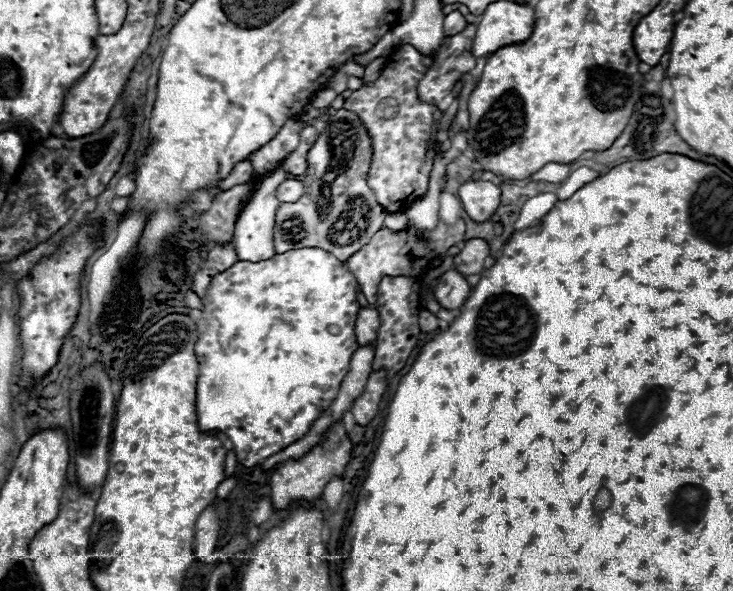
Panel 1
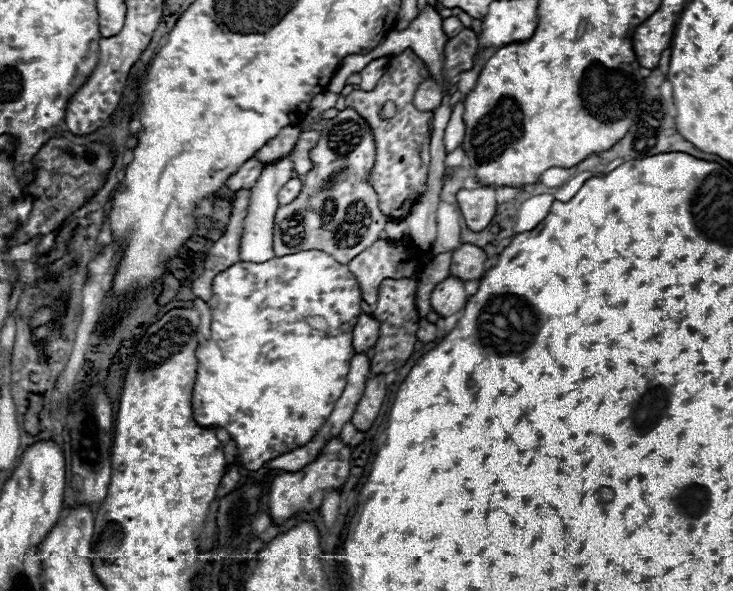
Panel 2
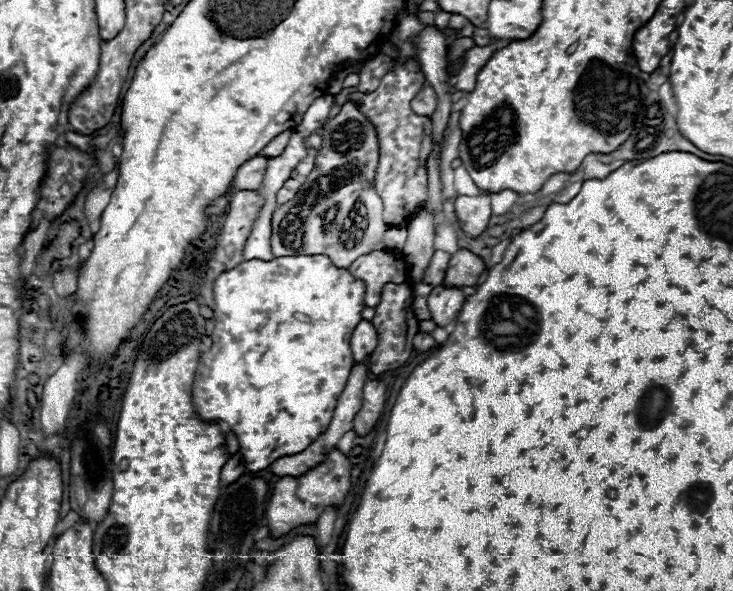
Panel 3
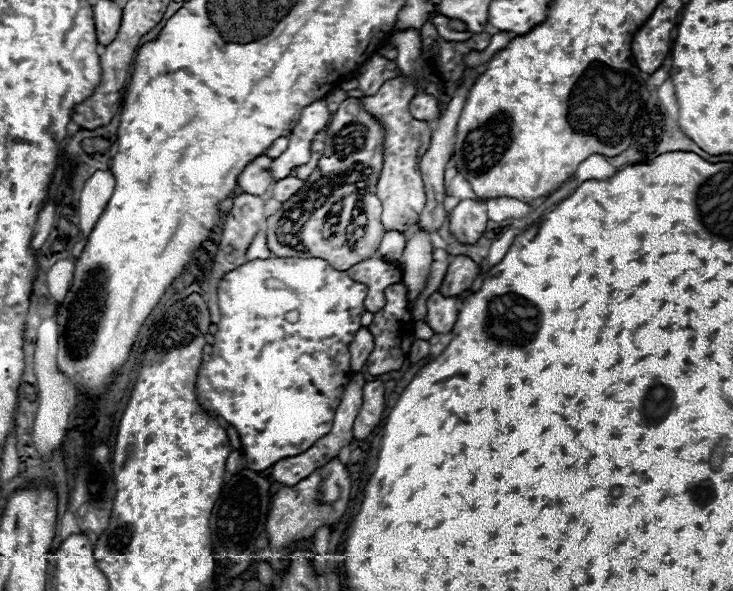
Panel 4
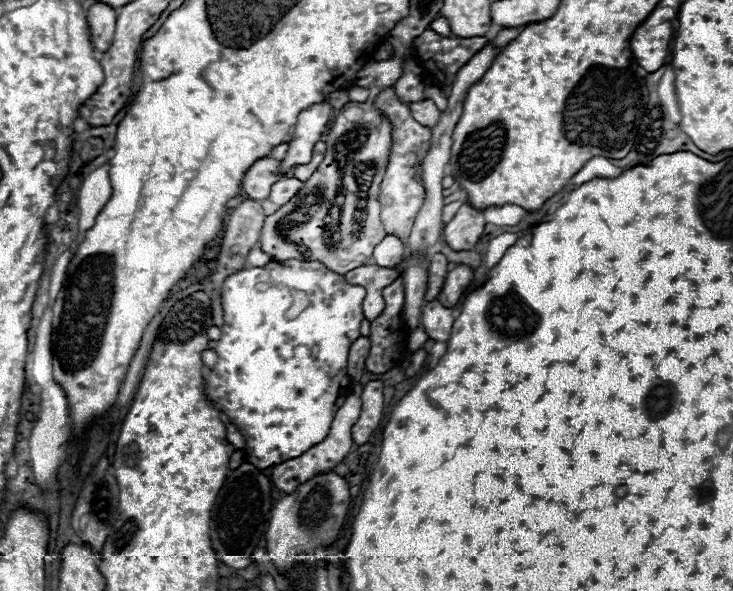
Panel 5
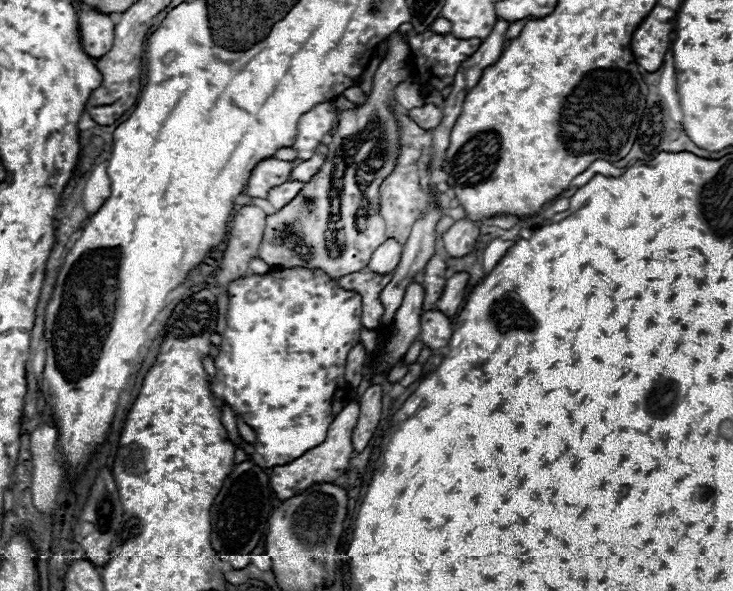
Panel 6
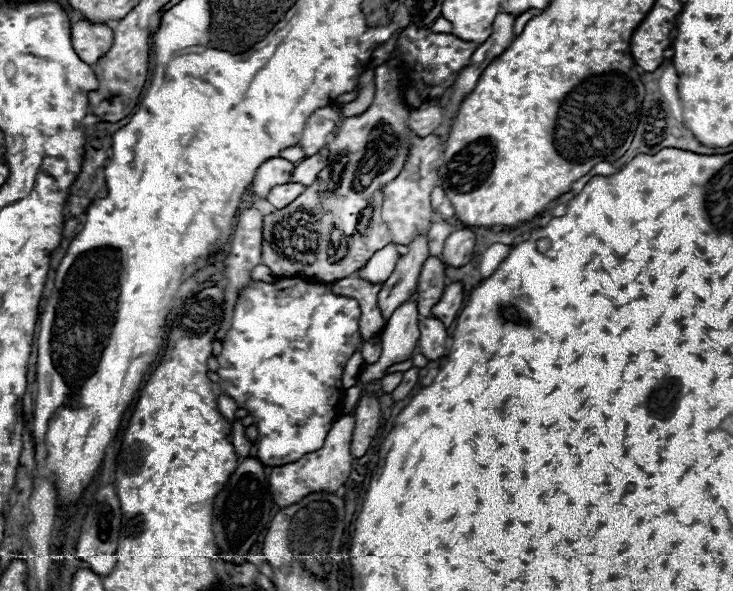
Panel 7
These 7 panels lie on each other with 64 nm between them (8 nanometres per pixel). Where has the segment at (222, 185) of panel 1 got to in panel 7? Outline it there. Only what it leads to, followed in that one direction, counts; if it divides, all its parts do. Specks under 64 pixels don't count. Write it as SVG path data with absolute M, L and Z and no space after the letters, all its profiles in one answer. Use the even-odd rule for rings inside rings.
M272 158L272 160L266 160L258 170L256 170L256 176L252 180L252 186L250 190L256 194L256 196L266 196L270 192L270 188L274 188L276 184L286 184L290 180L290 174L292 170L296 168L294 162L290 160L284 160L284 158Z

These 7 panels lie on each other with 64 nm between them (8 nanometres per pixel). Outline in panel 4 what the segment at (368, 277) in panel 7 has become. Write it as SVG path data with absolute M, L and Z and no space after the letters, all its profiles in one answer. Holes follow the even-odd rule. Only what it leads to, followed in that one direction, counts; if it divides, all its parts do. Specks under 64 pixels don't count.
M386 232L378 250L376 250L376 256L382 258L384 262L396 262L400 260L402 252L404 252L404 236L400 232Z

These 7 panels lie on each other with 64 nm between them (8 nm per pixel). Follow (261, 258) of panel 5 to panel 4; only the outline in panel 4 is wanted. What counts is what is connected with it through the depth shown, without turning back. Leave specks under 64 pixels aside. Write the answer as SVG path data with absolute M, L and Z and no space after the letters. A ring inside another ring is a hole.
M264 230L256 234L256 240L252 240L248 252L246 252L246 260L252 262L252 260L268 260L272 256L272 252L268 250L266 246L266 234Z

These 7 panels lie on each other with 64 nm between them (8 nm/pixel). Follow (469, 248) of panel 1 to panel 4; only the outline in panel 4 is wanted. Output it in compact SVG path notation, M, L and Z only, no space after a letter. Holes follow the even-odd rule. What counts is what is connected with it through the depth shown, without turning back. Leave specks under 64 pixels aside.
M458 256L450 262L446 278L440 286L440 294L442 296L460 296L464 290L468 290L474 282L474 278L478 276L480 268L464 256Z

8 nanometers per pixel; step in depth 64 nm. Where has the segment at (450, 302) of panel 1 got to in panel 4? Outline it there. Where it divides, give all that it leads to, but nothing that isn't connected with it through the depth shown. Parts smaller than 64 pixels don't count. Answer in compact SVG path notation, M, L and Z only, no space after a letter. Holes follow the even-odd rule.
M434 292L426 302L426 324L436 334L448 334L458 316L458 298L444 298L440 292Z

